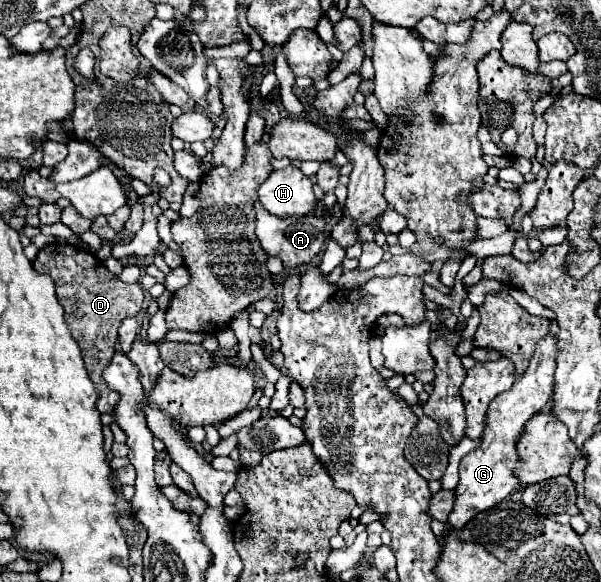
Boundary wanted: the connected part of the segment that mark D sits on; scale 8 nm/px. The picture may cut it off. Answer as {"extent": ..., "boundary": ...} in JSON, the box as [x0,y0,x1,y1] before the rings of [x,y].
{"extent":[33,244,145,414],"boundary":[[[47,244],[39,250],[37,258],[33,260],[33,268],[41,274],[47,274],[55,282],[55,294],[59,304],[65,310],[65,322],[73,334],[73,338],[83,348],[85,368],[95,382],[101,398],[97,402],[99,412],[113,414],[113,406],[119,402],[119,394],[113,394],[109,386],[105,386],[103,370],[109,366],[109,358],[113,358],[117,350],[117,328],[121,320],[127,316],[137,316],[143,310],[145,294],[139,284],[125,284],[119,276],[111,274],[103,260],[93,256],[83,248],[75,248],[71,244]]]}

